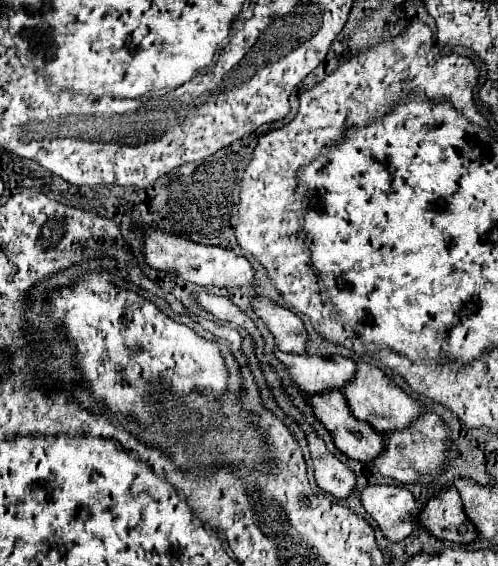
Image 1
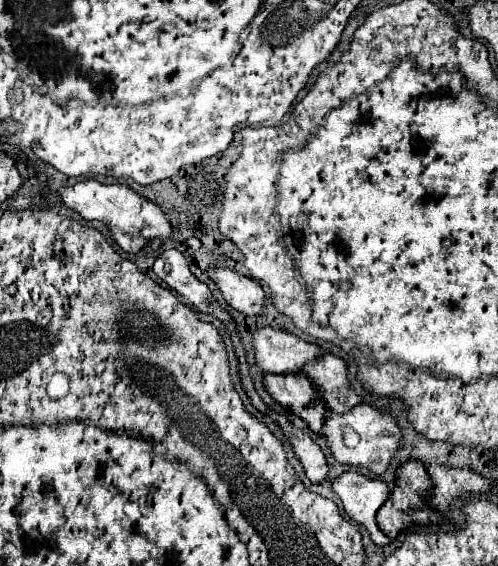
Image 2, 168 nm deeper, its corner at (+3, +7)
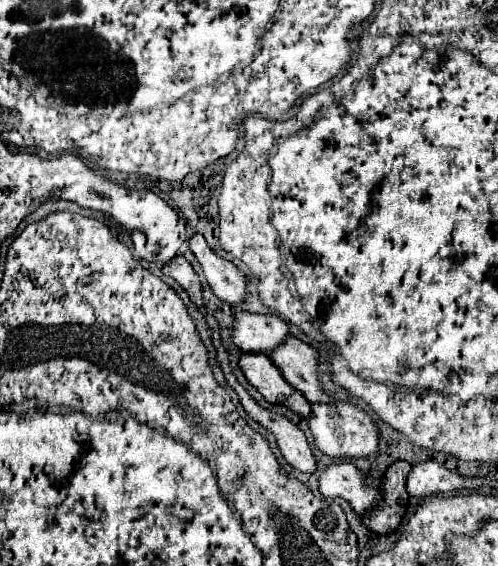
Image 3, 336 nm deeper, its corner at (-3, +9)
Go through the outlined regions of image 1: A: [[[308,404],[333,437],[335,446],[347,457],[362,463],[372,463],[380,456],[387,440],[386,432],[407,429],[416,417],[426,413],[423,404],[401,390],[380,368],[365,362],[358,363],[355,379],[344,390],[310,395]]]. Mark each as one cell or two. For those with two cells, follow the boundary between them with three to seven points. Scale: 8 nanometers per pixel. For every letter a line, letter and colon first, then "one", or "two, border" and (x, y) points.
A: two, border (342, 391), (347, 406), (357, 419), (362, 419), (385, 433)

